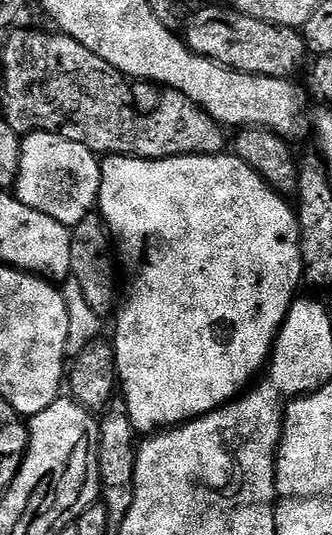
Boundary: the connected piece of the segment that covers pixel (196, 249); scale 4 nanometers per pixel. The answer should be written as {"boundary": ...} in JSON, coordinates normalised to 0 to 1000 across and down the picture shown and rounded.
{"boundary":[[[699,284],[563,288],[533,295],[392,295],[383,288],[328,288],[301,307],[295,398],[325,419],[325,434],[370,503],[377,497],[386,505],[422,505],[386,542],[386,559],[377,564],[370,559],[346,589],[343,652],[355,721],[367,736],[373,729],[370,757],[398,794],[425,813],[446,815],[473,800],[515,800],[575,789],[663,759],[684,759],[804,686],[831,630],[843,626],[843,609],[895,555],[892,540],[910,535],[916,508],[904,469],[904,409],[892,404],[883,379],[858,364],[813,351],[813,344],[801,344],[801,336],[789,336],[765,314],[744,310]]]}

